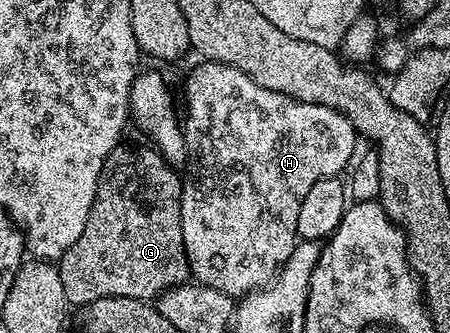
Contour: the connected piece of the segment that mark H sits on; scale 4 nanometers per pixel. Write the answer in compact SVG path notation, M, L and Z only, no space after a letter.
M207 61L197 62L197 67L188 75L184 83L184 99L188 102L188 116L182 119L183 135L187 147L186 168L188 172L182 175L182 241L188 254L188 265L193 280L207 287L218 289L222 293L233 297L243 297L250 291L259 291L261 287L267 287L277 275L280 268L294 253L298 242L298 212L306 193L318 181L323 179L335 179L341 173L340 170L347 168L353 162L357 154L358 136L354 125L342 112L327 107L325 103L307 103L298 101L294 97L286 97L282 93L274 93L274 89L262 89L258 81L246 77L242 69L234 69L230 65L210 63Z

